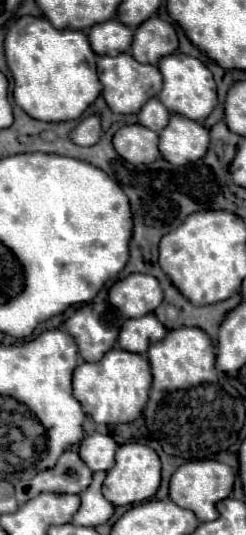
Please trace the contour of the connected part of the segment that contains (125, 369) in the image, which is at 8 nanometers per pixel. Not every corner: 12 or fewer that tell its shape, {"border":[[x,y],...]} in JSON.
{"border":[[113,348],[73,370],[73,396],[99,424],[139,418],[147,358]]}

